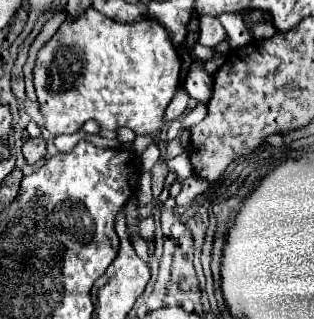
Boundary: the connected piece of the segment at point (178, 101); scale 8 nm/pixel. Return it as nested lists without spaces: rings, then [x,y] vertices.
[[[179,87],[165,111],[165,123],[178,119],[188,105],[189,94],[184,87]]]

